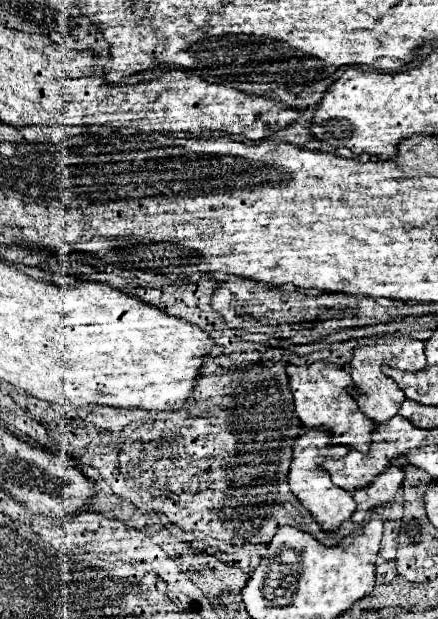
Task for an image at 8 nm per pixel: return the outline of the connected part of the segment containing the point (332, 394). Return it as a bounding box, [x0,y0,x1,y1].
[287,360,375,452]

